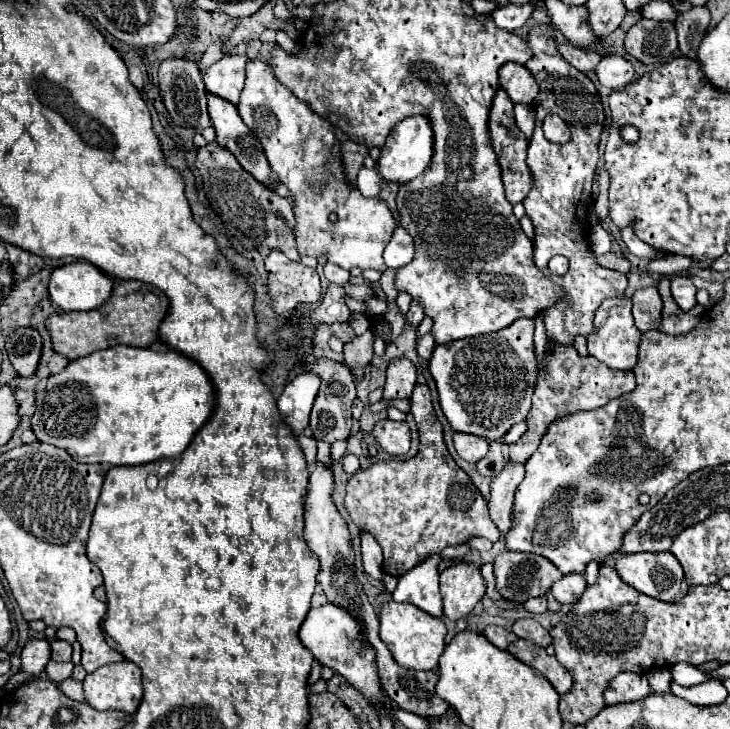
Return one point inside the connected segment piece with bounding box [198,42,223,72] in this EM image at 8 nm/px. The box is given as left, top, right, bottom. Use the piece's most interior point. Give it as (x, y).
(213, 54)

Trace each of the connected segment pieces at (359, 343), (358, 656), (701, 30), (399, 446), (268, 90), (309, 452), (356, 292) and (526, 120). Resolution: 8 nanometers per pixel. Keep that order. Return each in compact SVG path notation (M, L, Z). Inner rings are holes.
M364 332L362 336L356 336L354 340L344 344L344 356L346 356L346 366L352 370L352 374L360 376L364 366L370 364L374 358L372 350L372 332Z
M324 604L320 608L312 608L306 616L306 620L300 626L300 642L312 652L312 656L322 664L332 668L334 672L342 674L348 682L352 682L364 698L368 698L372 704L378 702L386 702L386 694L380 686L380 678L376 672L376 664L374 664L374 650L370 646L366 646L362 642L362 628L360 622L350 616L346 610L342 610L340 606L334 604Z
M706 6L690 8L676 18L676 32L678 32L678 52L682 56L690 56L698 50L702 38L708 34L710 28L710 10Z
M378 420L372 436L380 444L380 448L392 456L402 456L410 450L410 428L406 422Z
M250 60L246 64L246 84L240 94L240 102L236 104L238 112L244 120L244 124L258 136L266 158L272 166L272 170L280 176L280 182L290 188L294 194L294 214L296 214L296 244L302 256L320 256L326 254L326 258L346 270L358 266L362 270L372 268L378 272L384 272L388 266L384 264L382 252L386 244L390 242L396 220L388 208L388 204L382 198L364 198L356 188L348 188L344 182L344 170L342 170L342 158L340 158L340 146L332 132L330 122L320 118L306 106L302 100L298 100L278 78L274 78L274 72L268 64L262 60ZM330 212L338 214L338 222L330 222Z
M304 434L298 436L298 442L300 442L302 450L304 450L304 456L306 456L308 464L312 464L312 462L314 462L314 456L316 456L316 442L314 442L312 438L304 436Z
M346 284L344 286L346 288L346 294L350 294L350 296L354 296L356 300L370 300L372 296L374 296L374 292L372 292L372 286L370 284L362 284L362 286L352 286L352 284Z
M514 106L514 118L518 122L518 128L526 136L526 140L530 140L532 130L534 130L534 108L532 106Z

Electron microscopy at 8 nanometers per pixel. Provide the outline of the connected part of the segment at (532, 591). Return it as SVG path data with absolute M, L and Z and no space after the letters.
M502 552L494 560L498 594L508 602L524 604L532 596L544 596L564 574L546 558L526 552Z

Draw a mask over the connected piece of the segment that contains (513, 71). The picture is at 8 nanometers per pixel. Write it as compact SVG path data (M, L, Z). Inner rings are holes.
M508 62L500 68L500 86L508 92L514 104L532 104L538 96L538 82L522 64Z

